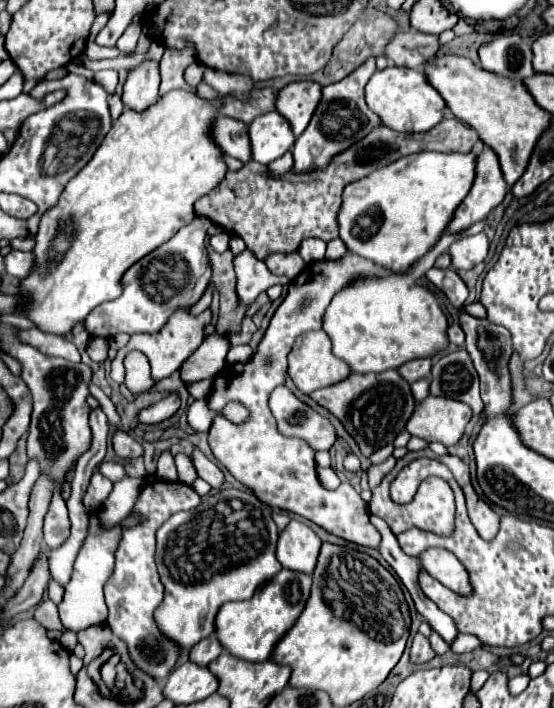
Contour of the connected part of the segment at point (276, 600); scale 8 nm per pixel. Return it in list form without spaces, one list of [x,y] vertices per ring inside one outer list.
[[[281,570],[275,578],[271,578],[265,586],[261,586],[251,600],[245,602],[229,602],[217,614],[217,638],[221,646],[235,654],[237,658],[249,662],[263,662],[271,658],[275,644],[293,628],[299,614],[303,612],[307,598],[311,592],[311,574]]]

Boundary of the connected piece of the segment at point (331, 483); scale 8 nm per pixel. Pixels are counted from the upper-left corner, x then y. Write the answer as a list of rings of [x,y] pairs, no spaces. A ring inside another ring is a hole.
[[[317,467],[317,478],[319,478],[321,486],[327,490],[335,490],[341,484],[339,476],[331,467]]]

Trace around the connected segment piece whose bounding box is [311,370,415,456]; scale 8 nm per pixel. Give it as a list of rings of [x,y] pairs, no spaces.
[[[385,370],[379,374],[351,372],[339,384],[315,390],[311,398],[341,420],[341,424],[359,444],[363,456],[371,456],[377,448],[391,444],[395,436],[405,428],[415,408],[411,388],[407,382],[403,382],[403,376],[397,374],[397,370]]]

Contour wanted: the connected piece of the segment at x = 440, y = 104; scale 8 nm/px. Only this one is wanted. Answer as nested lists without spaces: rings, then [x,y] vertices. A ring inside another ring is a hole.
[[[393,66],[375,72],[365,88],[365,96],[367,96],[367,104],[371,106],[371,110],[375,110],[375,114],[381,116],[383,124],[397,132],[427,132],[443,120],[445,100],[429,84],[423,72],[411,68]]]

